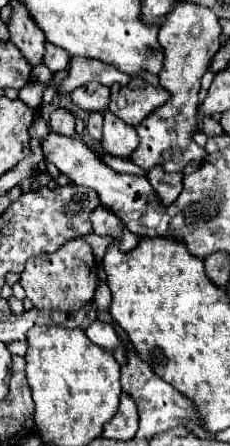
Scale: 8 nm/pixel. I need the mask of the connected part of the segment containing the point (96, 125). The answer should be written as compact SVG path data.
M89 113L87 119L87 131L93 139L101 139L101 131L103 131L103 113Z

